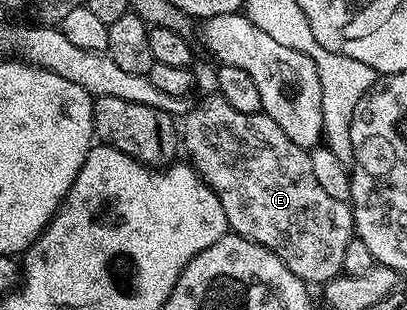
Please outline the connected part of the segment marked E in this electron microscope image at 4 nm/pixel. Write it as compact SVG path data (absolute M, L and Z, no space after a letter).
M219 93L211 94L183 116L182 147L188 150L187 158L194 164L200 178L222 201L228 231L257 243L267 254L281 259L286 269L304 283L329 283L343 272L342 257L346 253L346 245L354 238L351 206L334 201L334 197L325 193L322 185L318 185L313 156L305 148L294 145L294 141L290 141L290 137L286 137L286 133L282 133L268 115L238 113L238 109L230 109Z

